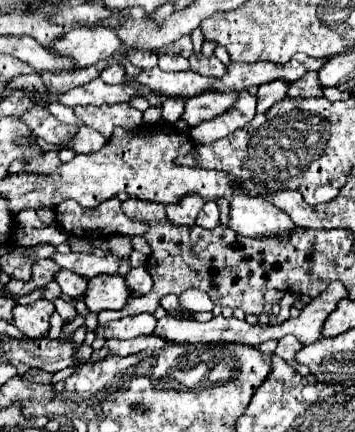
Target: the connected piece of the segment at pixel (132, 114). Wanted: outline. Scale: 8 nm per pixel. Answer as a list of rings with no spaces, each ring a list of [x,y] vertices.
[[[127,102],[121,104],[109,104],[109,106],[75,106],[75,114],[83,124],[95,128],[105,138],[111,136],[115,126],[121,126],[125,130],[133,130],[143,124],[143,114],[129,106]]]

